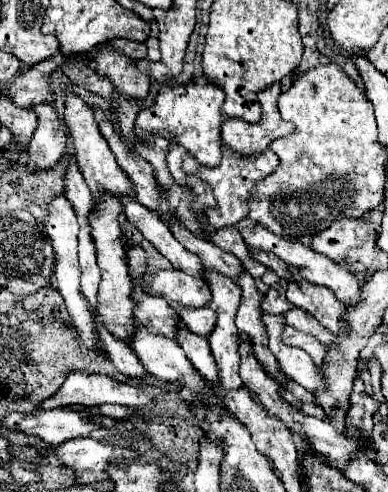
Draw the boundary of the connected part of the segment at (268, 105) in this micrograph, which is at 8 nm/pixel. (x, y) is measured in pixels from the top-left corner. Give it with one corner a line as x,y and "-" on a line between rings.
274,82
274,86
262,90
262,120
256,124
242,122
240,118
224,118
224,144
238,154
254,154
266,150
272,140
292,134
294,124
282,120
278,114
276,102
280,92
280,82

